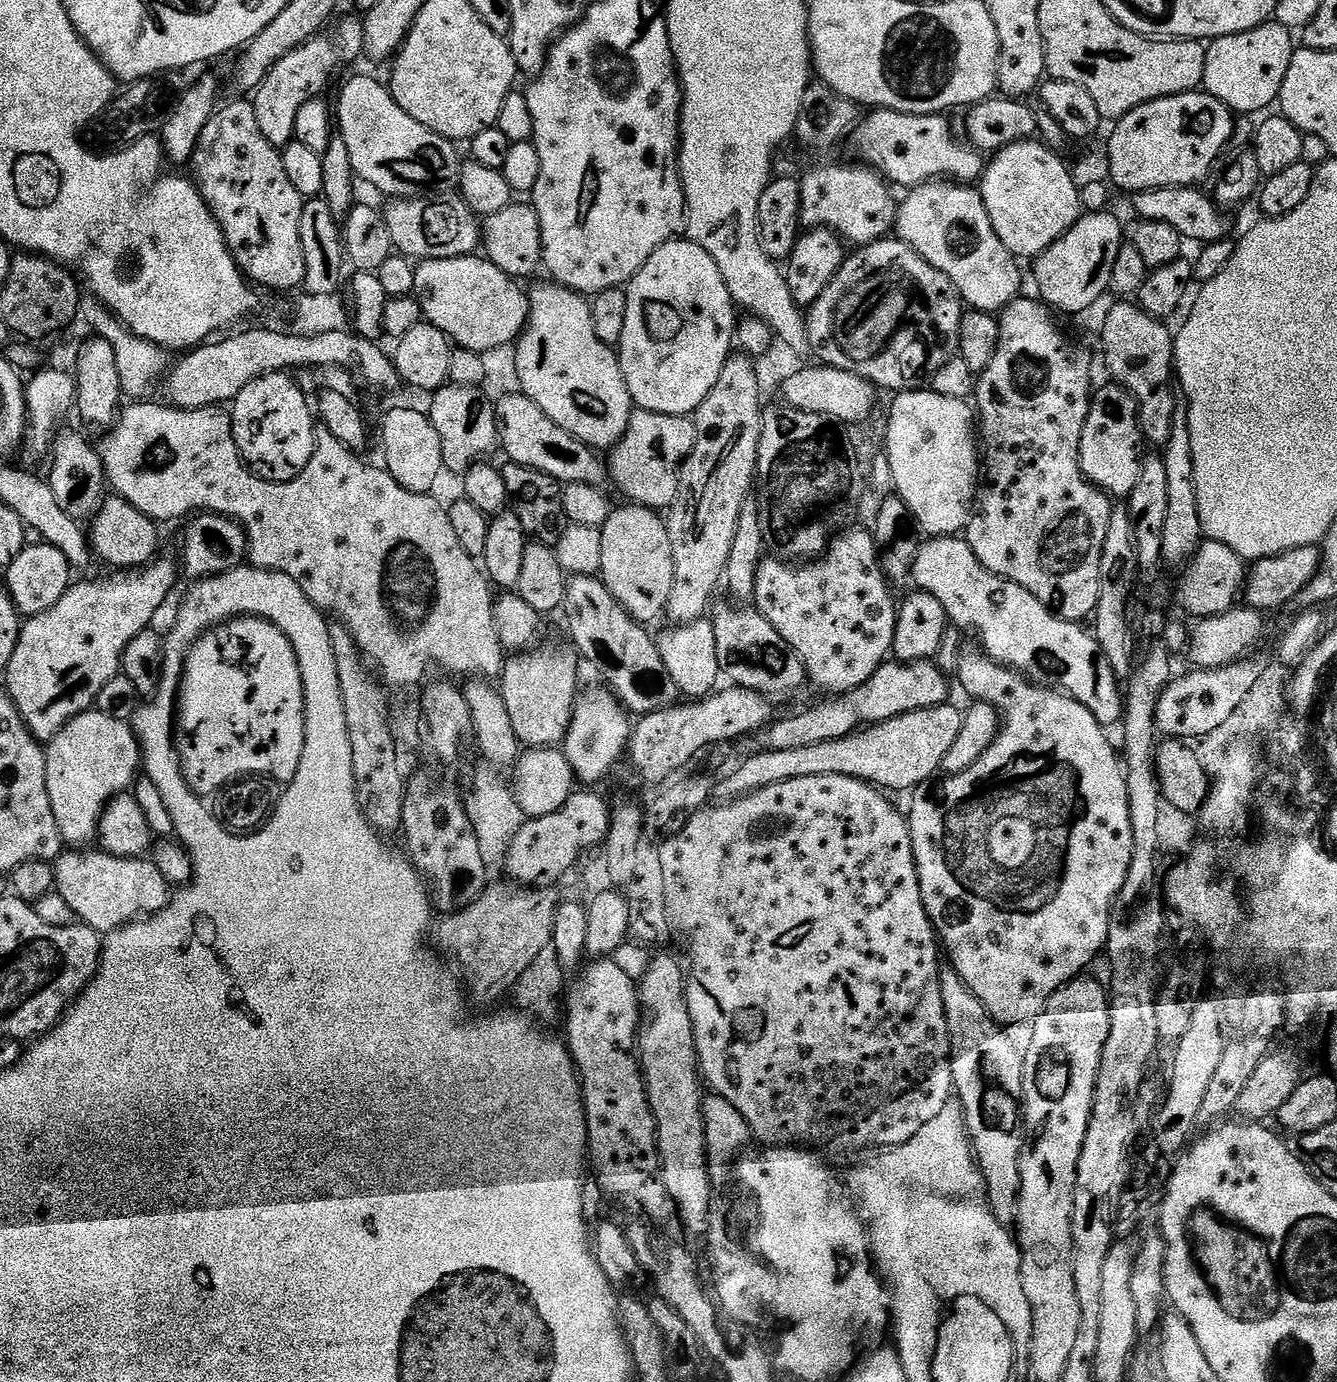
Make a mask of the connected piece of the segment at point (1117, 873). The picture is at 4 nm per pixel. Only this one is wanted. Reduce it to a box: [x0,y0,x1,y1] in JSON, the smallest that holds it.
[906,642,1134,1025]

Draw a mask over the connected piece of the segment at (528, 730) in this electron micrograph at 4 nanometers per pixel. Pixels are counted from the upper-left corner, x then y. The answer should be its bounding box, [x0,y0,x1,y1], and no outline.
[499,644,582,749]

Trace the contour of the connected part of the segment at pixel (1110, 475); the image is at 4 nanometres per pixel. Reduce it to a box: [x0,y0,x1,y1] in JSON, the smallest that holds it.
[1082,382,1142,498]

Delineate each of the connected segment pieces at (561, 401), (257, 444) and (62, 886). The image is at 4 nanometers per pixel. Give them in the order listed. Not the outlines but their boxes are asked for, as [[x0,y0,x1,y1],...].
[[514,282,634,450],[230,372,318,484],[55,850,170,934]]

